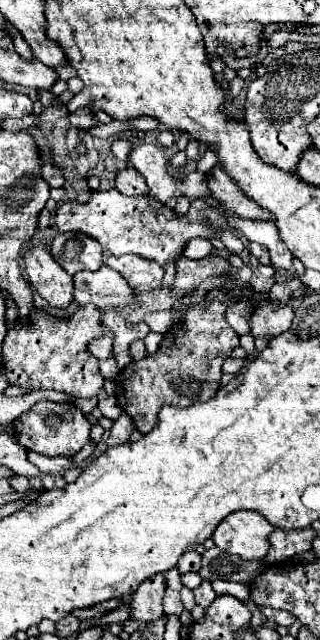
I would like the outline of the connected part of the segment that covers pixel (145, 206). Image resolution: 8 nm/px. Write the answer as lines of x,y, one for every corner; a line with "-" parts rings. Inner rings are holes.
117,189
111,191
93,191
91,201
79,205
75,201
63,203
55,211
55,227
59,233
75,231
85,233
101,243
111,255
139,255
145,259
153,259
159,265
167,265
169,259
179,261
183,257
183,247
191,237
209,237
213,229
225,229
225,219
203,201
191,201
191,209
185,217
175,215
169,207
163,207
159,201
151,197
127,197
-
211,223
211,225
201,225

